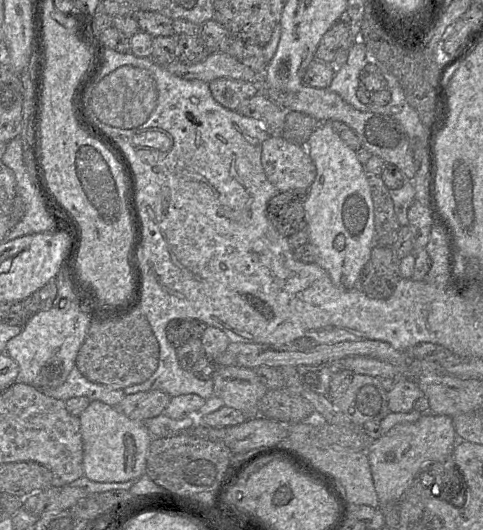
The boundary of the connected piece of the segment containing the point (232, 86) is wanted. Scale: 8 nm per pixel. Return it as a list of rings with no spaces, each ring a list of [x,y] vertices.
[[[219,78],[209,82],[214,99],[223,107],[237,111],[246,99],[260,93],[260,84],[230,78]]]

